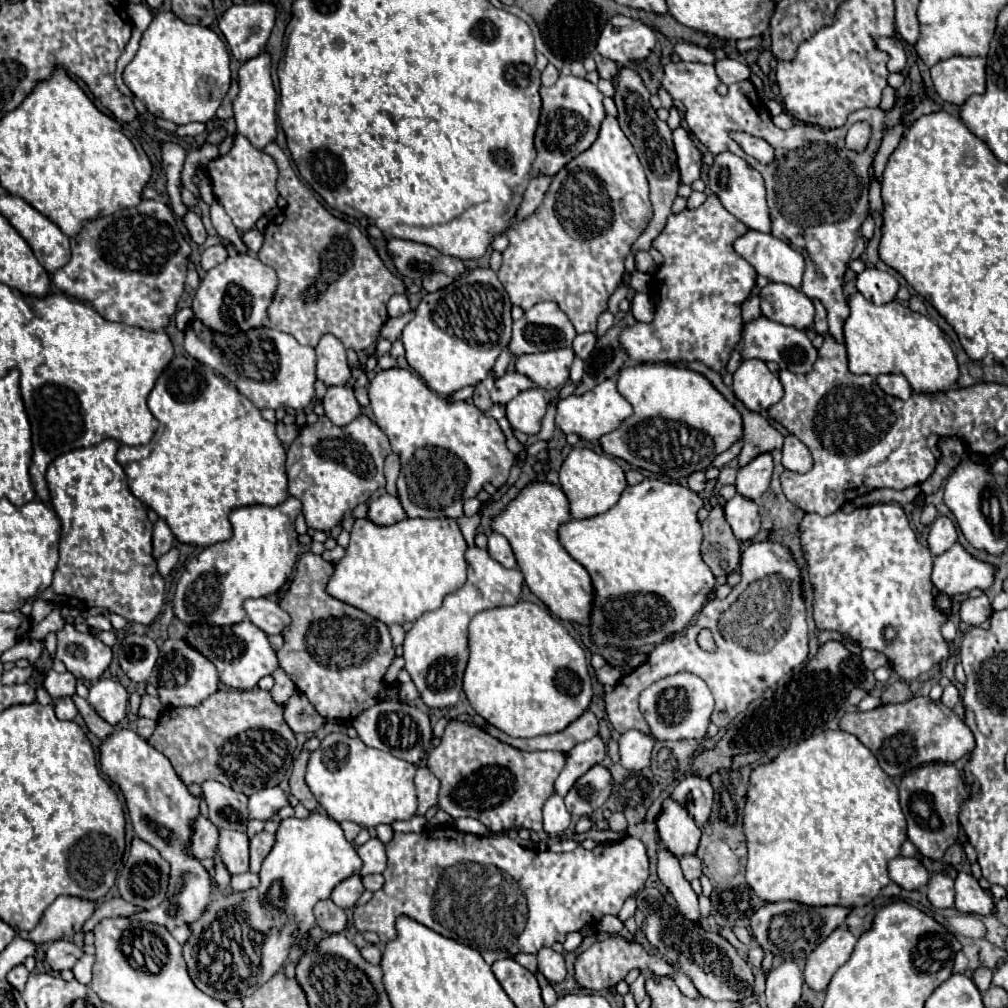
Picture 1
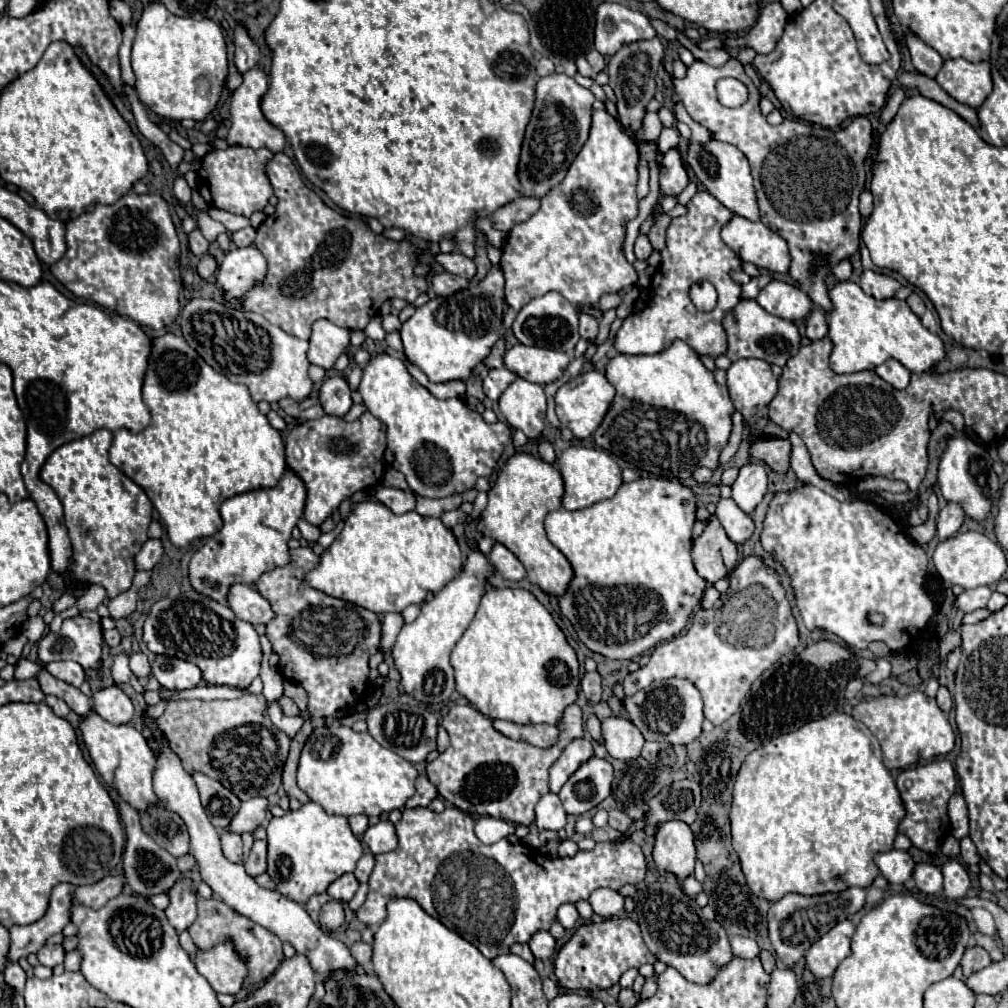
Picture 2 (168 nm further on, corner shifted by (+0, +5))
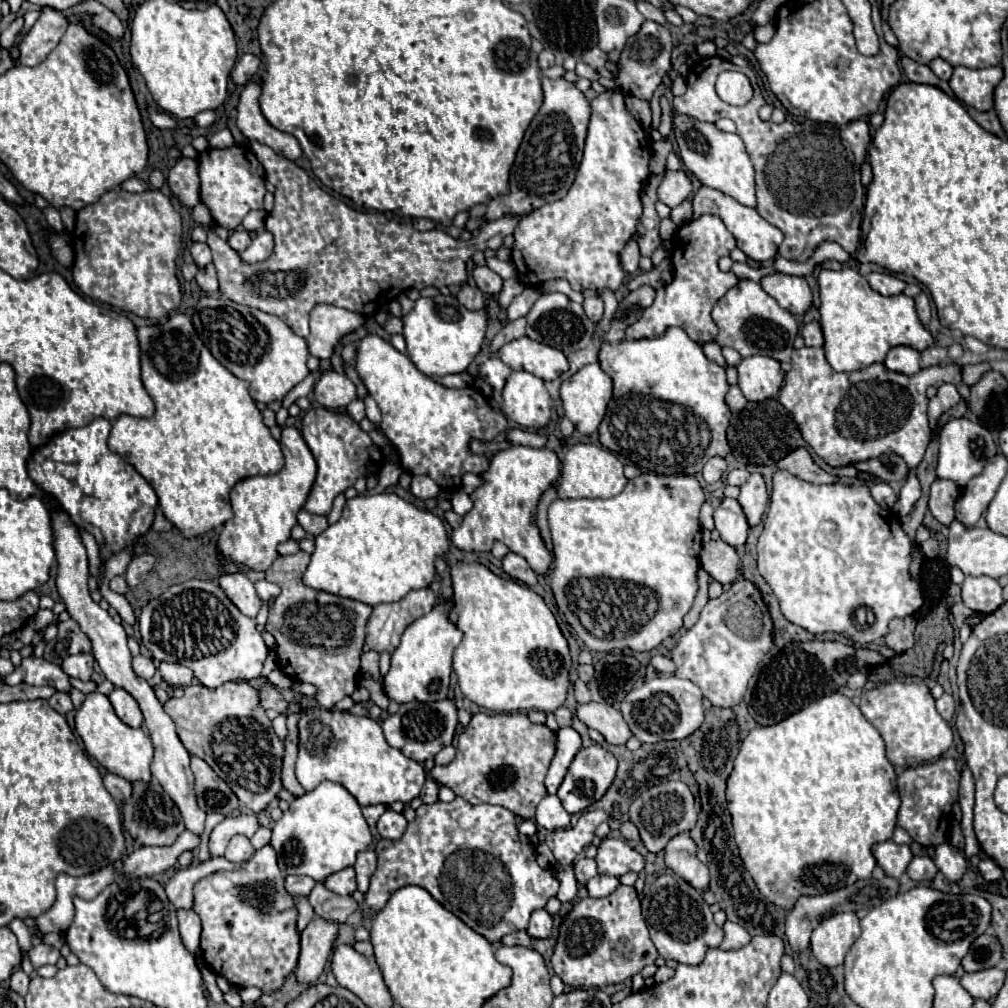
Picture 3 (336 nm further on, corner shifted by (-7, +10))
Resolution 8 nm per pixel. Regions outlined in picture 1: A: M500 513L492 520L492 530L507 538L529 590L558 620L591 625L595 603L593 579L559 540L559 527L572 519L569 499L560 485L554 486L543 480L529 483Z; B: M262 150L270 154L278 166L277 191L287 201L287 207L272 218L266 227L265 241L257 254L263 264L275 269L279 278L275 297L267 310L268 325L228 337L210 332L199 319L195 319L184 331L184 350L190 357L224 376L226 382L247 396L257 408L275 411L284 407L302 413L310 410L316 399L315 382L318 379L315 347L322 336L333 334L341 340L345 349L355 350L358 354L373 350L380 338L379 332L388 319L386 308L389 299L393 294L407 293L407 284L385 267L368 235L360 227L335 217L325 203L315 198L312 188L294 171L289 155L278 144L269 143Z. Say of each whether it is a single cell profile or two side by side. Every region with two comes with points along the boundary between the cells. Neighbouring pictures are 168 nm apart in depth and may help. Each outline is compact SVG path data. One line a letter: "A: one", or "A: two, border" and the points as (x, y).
A: one
B: two, border (267, 325), (290, 333), (303, 345), (314, 347)

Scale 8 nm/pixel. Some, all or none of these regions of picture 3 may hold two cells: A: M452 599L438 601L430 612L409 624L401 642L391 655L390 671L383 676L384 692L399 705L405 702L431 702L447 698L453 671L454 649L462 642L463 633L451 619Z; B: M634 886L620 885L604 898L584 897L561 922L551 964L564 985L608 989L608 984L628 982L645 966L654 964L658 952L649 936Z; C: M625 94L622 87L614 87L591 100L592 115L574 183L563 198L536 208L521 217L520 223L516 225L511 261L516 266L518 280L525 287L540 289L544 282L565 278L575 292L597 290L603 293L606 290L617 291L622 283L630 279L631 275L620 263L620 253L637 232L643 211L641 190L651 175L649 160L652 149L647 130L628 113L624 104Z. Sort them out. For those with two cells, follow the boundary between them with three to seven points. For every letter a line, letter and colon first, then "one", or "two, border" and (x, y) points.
A: one
B: one
C: one

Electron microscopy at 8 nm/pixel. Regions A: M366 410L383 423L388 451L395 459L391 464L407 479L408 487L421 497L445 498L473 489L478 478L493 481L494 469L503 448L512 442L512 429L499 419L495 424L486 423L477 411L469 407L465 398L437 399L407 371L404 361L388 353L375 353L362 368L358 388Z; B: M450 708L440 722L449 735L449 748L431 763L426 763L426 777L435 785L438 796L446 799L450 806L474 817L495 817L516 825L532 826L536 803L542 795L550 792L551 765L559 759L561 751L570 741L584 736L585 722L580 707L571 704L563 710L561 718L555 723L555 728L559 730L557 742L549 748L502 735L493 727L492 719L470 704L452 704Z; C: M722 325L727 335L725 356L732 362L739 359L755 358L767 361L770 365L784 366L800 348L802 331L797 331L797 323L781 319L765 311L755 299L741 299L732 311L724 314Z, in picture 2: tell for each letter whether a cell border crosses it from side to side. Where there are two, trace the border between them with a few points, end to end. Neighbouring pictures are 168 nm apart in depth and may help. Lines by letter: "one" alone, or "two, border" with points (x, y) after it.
A: one
B: one
C: one

